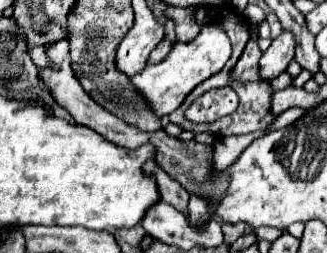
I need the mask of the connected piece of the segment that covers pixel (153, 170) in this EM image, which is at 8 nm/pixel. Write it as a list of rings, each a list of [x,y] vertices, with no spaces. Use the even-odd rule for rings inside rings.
[[[147,161],[143,165],[143,173],[155,177],[161,201],[177,207],[183,215],[187,215],[187,199],[189,199],[187,189],[183,189],[175,179],[171,179],[155,161]]]

